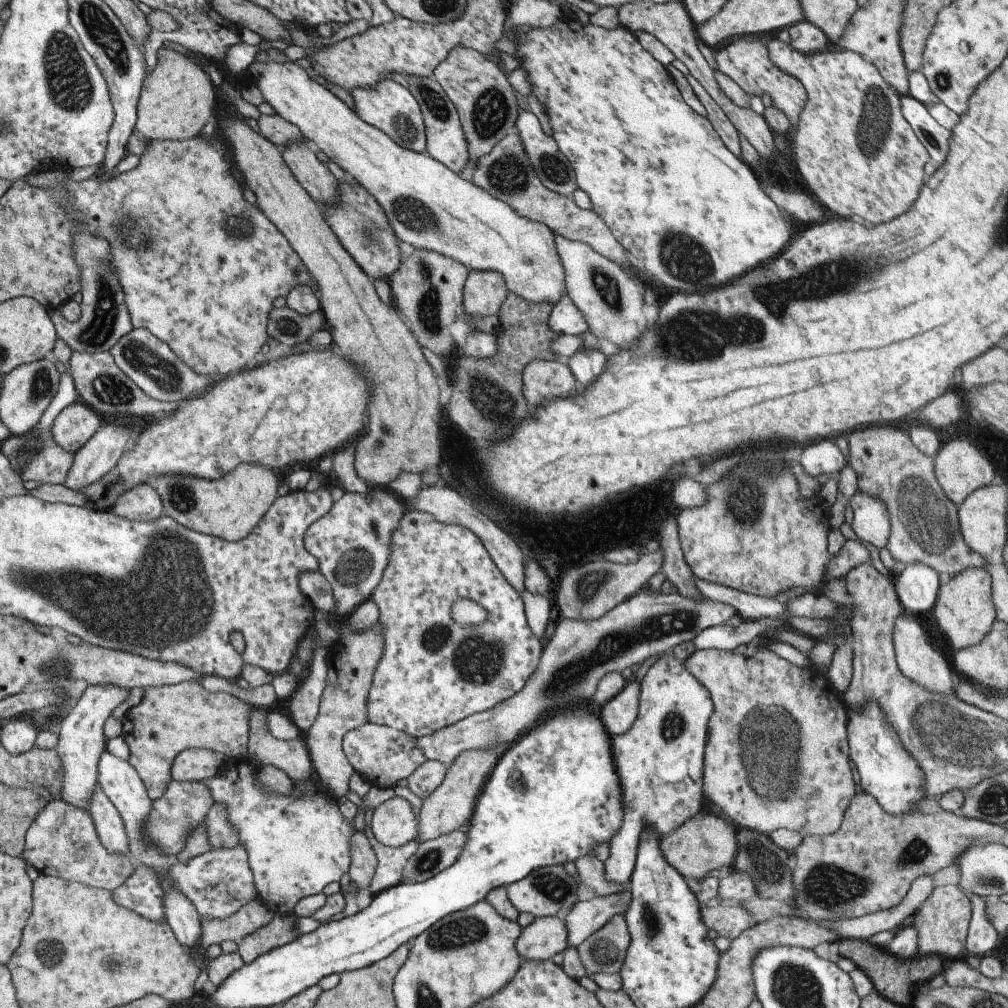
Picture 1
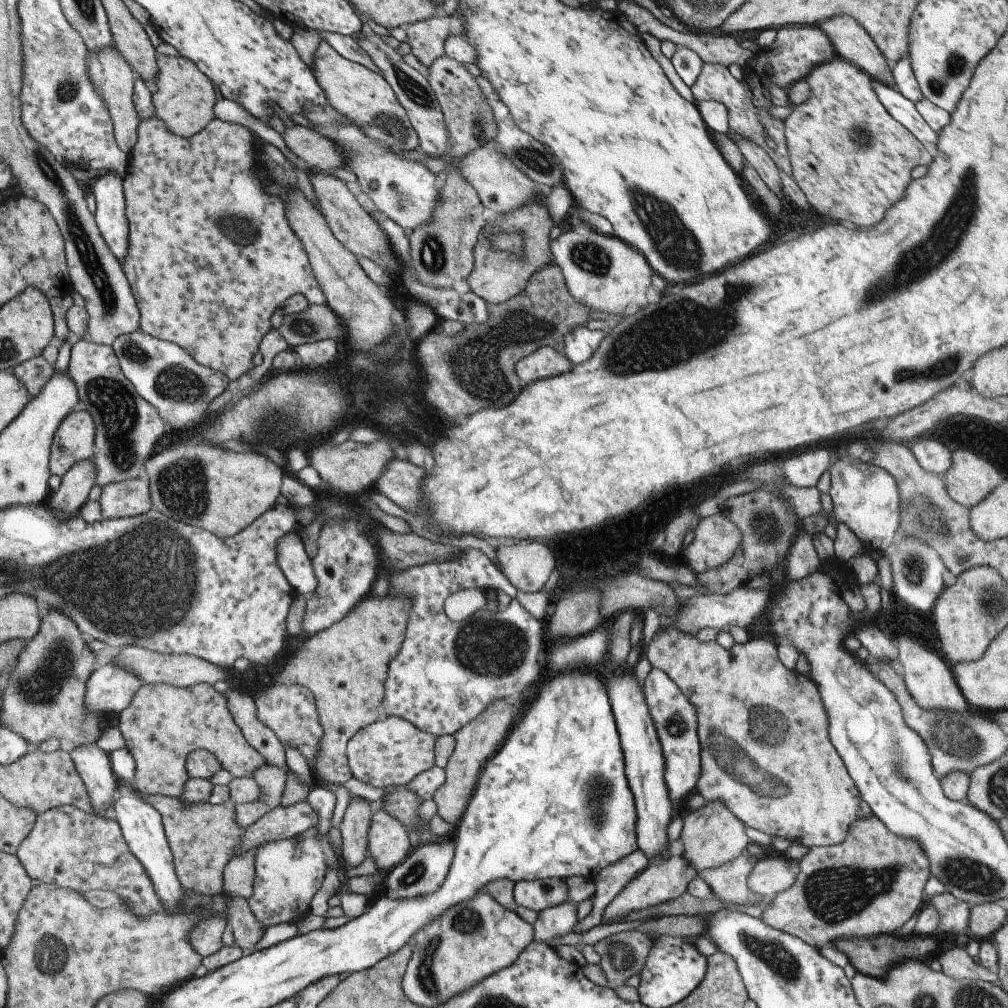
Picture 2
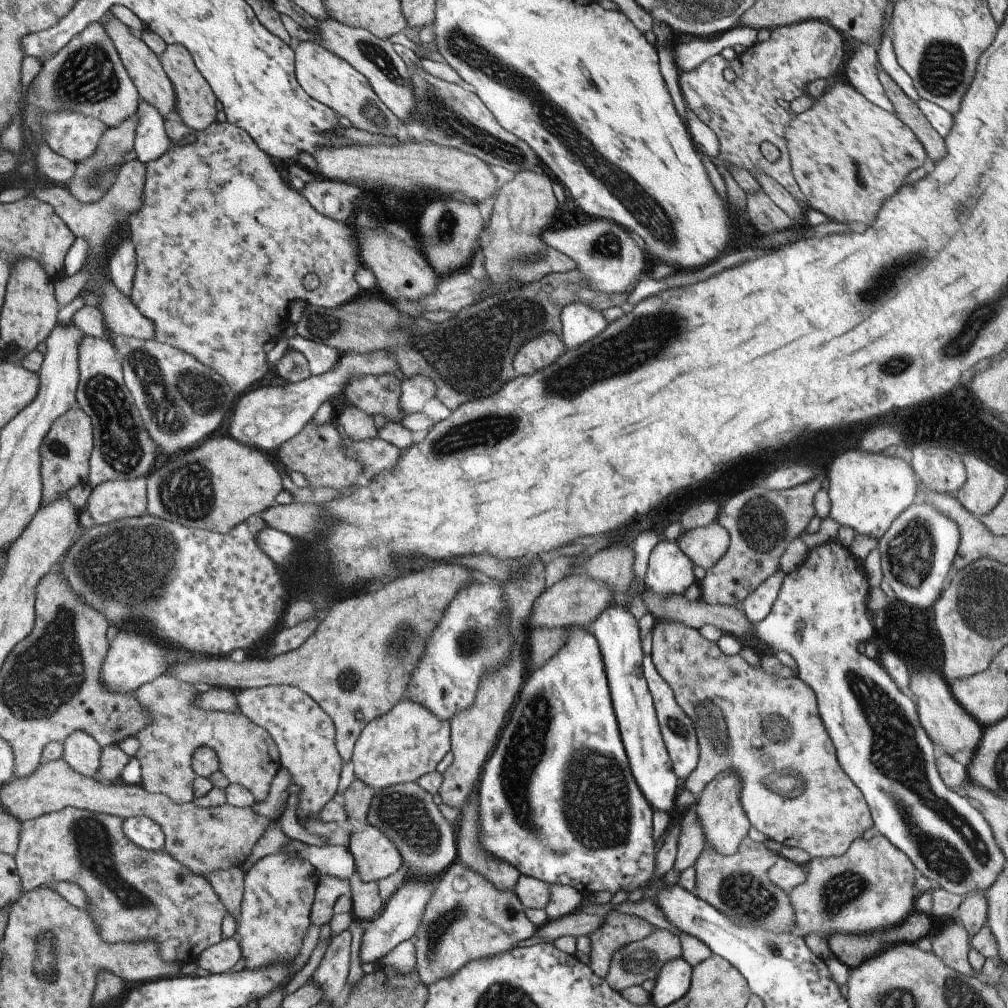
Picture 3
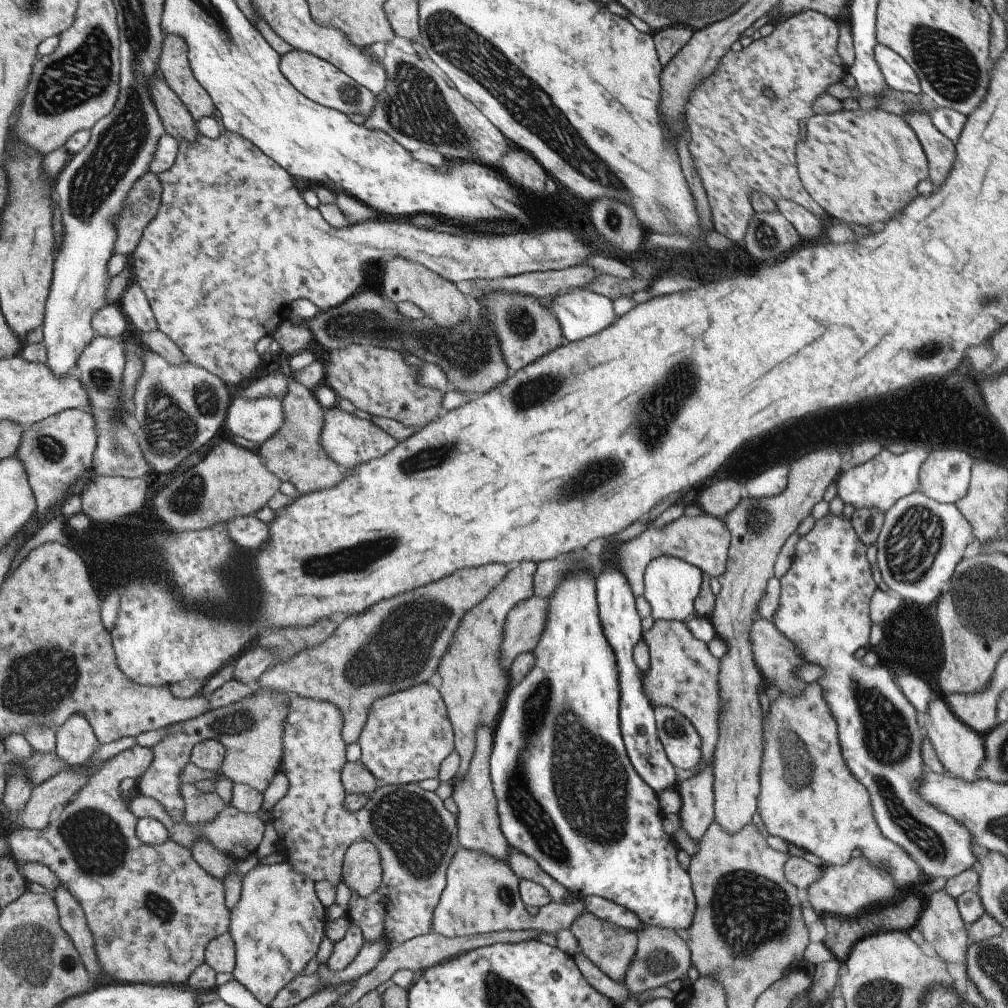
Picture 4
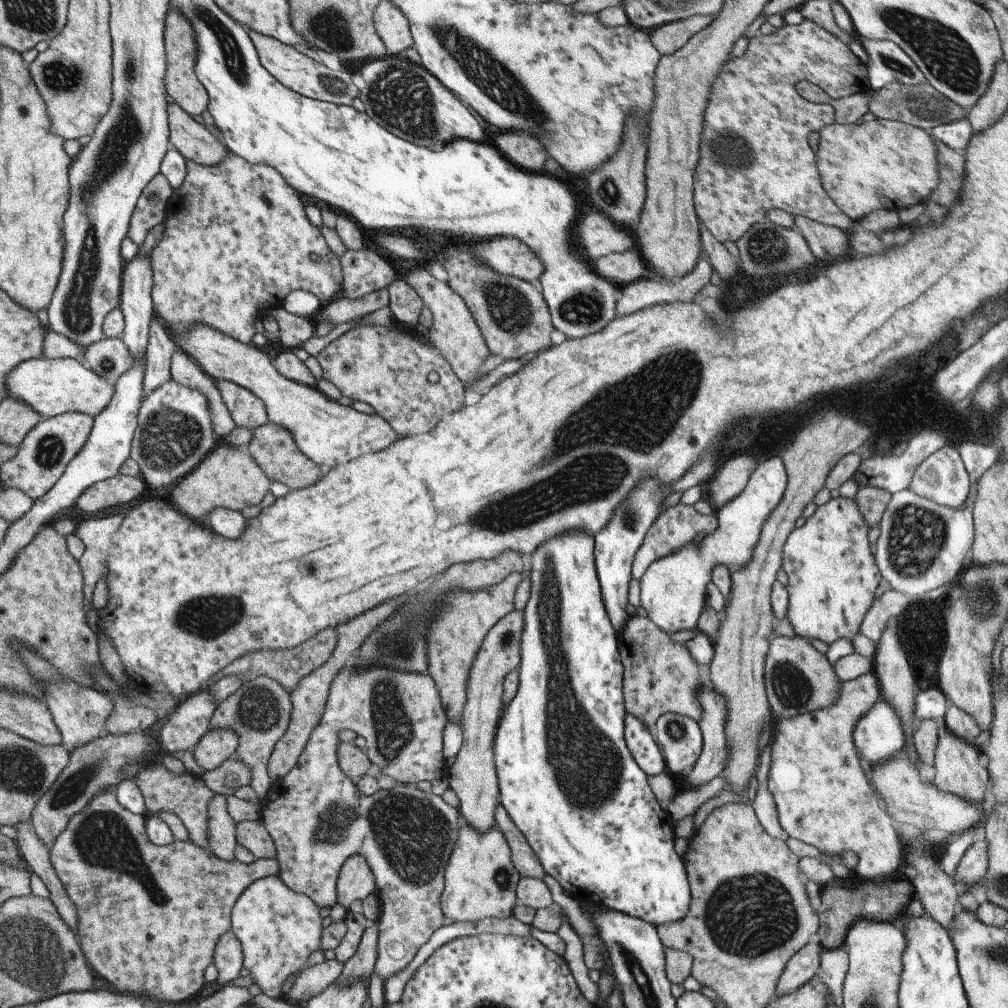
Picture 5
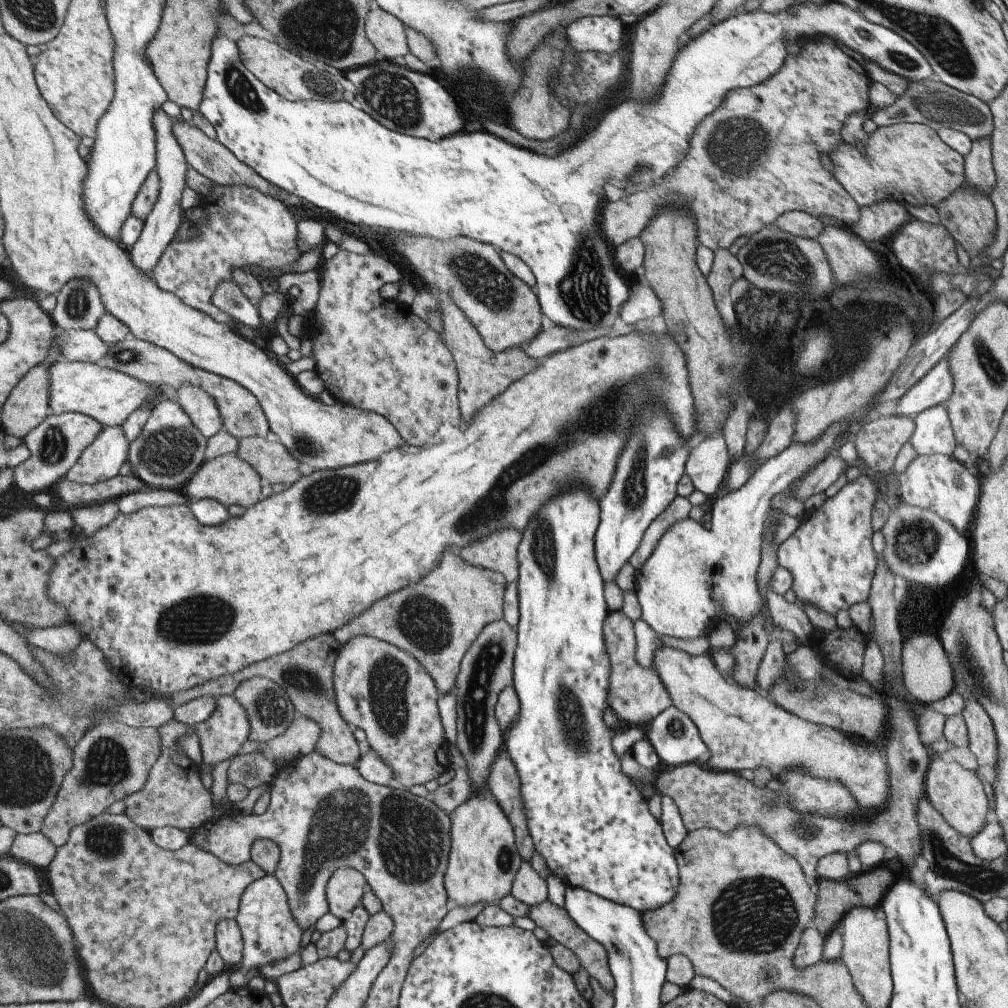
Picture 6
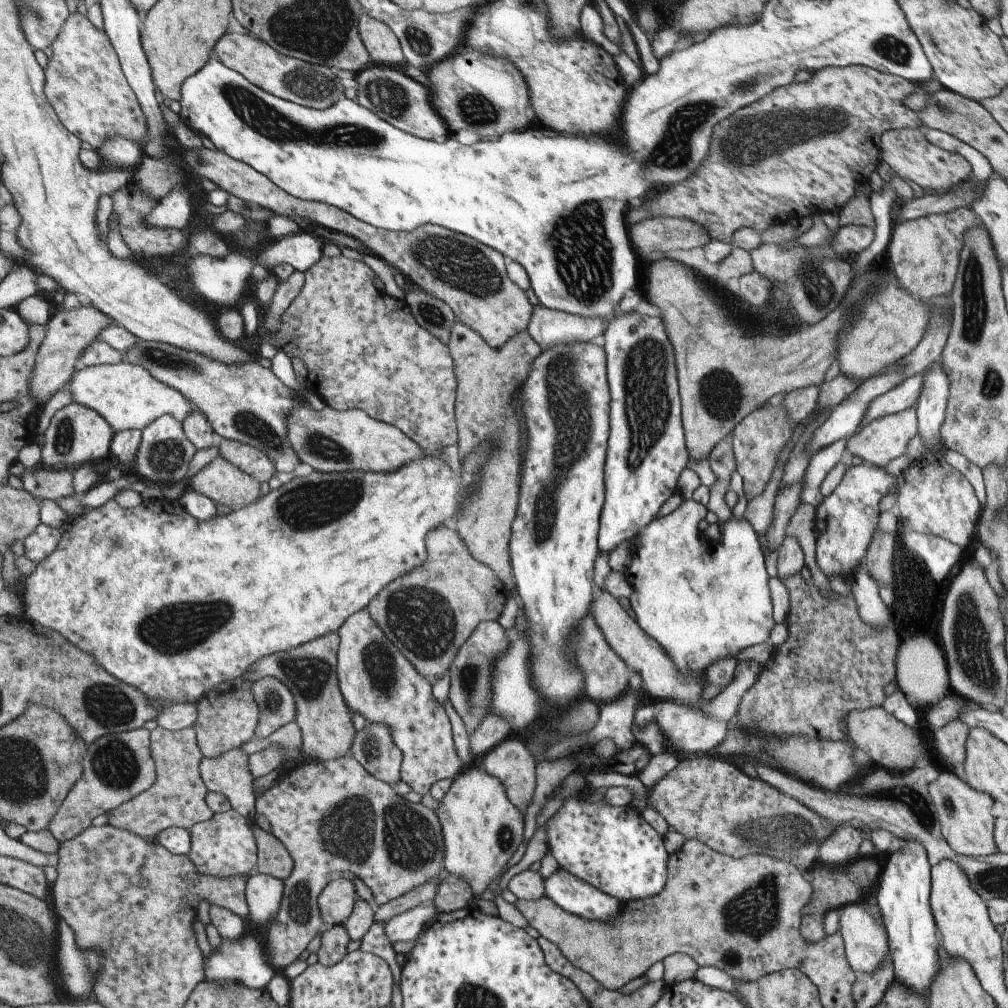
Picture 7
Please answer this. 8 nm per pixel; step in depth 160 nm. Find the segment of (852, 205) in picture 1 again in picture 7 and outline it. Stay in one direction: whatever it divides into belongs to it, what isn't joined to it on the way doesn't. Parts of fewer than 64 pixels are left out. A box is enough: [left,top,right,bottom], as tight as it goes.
[879,128,971,192]

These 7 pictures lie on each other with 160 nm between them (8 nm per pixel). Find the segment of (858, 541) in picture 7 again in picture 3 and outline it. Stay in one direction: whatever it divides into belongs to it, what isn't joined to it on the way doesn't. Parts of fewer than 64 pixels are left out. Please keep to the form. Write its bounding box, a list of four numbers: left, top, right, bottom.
[752,540,1003,898]

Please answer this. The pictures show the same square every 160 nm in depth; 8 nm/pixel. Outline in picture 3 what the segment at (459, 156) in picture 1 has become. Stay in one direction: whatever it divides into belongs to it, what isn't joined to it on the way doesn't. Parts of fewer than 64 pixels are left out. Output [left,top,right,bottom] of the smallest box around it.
[280,15,416,121]

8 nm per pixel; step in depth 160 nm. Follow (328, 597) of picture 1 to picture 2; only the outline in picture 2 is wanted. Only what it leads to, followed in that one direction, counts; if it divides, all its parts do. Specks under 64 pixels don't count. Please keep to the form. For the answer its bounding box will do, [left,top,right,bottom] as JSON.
[275,532,316,596]

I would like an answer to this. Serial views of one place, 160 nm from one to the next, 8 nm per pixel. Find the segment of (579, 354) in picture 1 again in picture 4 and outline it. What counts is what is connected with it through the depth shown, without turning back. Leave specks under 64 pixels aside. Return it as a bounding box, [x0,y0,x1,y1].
[550,287,617,342]

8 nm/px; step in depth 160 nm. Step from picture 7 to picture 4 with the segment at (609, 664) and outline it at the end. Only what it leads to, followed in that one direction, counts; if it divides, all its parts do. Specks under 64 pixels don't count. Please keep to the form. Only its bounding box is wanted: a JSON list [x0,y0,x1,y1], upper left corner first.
[640,621,719,782]

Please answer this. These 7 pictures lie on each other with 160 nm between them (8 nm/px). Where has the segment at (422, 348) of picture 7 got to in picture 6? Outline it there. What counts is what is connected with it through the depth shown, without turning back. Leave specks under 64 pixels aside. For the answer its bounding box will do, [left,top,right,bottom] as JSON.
[297,248,458,446]

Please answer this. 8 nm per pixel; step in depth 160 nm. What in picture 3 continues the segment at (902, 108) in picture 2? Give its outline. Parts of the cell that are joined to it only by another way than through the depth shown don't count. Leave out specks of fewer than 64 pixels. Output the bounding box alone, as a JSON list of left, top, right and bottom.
[845,43,894,114]

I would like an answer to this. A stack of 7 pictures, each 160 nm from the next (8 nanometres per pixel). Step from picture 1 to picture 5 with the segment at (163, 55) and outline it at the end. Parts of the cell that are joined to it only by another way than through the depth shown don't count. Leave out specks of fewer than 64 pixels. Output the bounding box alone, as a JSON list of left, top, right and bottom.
[164,9,208,116]

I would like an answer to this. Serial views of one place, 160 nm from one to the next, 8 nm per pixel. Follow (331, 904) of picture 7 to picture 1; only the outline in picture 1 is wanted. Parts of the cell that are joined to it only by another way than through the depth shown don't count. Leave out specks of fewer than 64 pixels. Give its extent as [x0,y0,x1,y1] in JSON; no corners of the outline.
[372,797,418,848]

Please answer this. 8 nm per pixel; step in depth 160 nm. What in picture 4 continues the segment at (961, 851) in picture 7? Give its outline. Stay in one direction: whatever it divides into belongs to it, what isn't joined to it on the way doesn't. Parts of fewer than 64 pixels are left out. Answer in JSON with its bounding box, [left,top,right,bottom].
[926,696,984,783]

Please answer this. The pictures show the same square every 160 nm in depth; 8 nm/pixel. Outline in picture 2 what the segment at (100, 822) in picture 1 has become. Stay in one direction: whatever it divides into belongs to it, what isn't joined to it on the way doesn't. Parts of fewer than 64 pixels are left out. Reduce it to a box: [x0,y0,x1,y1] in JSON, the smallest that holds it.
[69,743,117,817]

